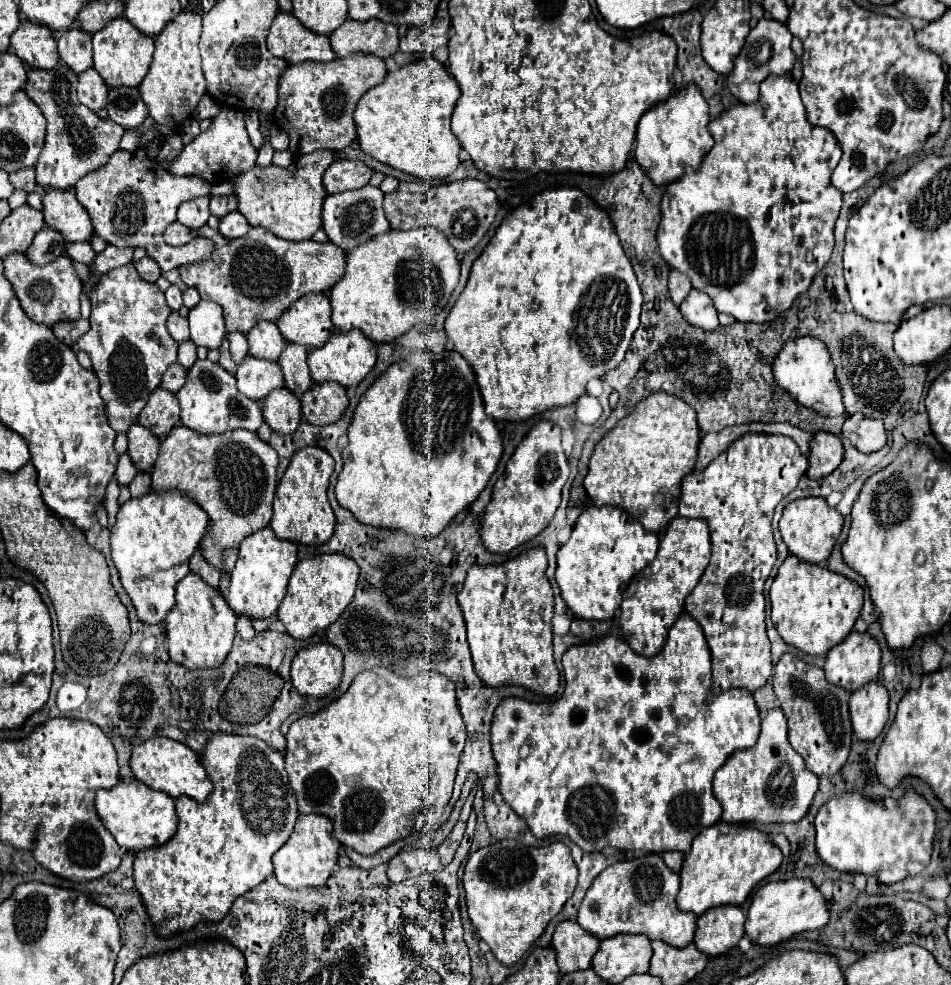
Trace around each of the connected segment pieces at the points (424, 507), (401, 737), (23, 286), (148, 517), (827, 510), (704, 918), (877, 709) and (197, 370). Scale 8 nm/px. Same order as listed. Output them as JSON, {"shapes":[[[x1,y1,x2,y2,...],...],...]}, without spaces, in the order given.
{"shapes":[[[413,350,409,352,405,358,401,358,399,362,393,362,373,384,371,388,361,396,353,420,349,424,347,430,347,446,343,448,343,470,339,474,337,486,335,486,335,496,339,500,339,504,347,510,351,510,355,514,357,520,361,520,363,524,371,524,371,526,383,526,383,528,391,528,391,530,403,530,403,532,411,532,413,536,437,536,451,518,455,518,461,510,465,510,477,496,479,492,487,486,491,474,497,468,497,462,503,454,503,444,501,444,501,434,499,428,495,424,493,418,489,418,485,414,485,404,481,398,481,390,477,386,477,376,473,372,473,368,469,366,469,362,453,350,445,350,445,352,423,352,423,350]],[[377,668,357,674,349,690,327,708,291,724,285,764,289,784,297,794,299,812,315,812,331,818,335,824,333,834,341,844,361,854,375,854,423,828,429,812,443,814,453,792,465,740,467,732,459,714,455,684,447,676,425,670,413,678,403,678,387,668]],[[9,254,3,258,3,264,5,264,5,276,13,284,15,294,21,302,21,308,29,314,33,322,53,326,59,320,77,320,81,316,79,294,83,290,83,284,73,270,71,258,59,256,51,264,37,266,37,264,31,264,31,260,27,260,25,254]],[[149,490,145,496,131,498,125,504,121,504,117,512,117,522,111,528,111,558,115,568,119,570,121,584,125,586,127,594,131,596,137,608,139,620,143,620,145,624,161,622,167,616,167,612,173,608,175,586,187,576,189,558,205,534,207,522,209,522,207,512,203,512,195,500,191,500,179,490,165,490,165,492]],[[797,498,785,506,783,516,779,520,779,530,791,554,799,556,805,562,825,564,837,538,841,536,843,516,835,508,831,508,825,498]],[[717,906,709,908,709,912,697,918,697,930,693,944,705,952,707,956,725,954,729,948,737,946,741,936,745,934,743,928,745,914,739,906]],[[879,680,861,686,849,698,853,732,859,740,875,740,889,718,889,692]],[[197,360,191,366,189,378,185,386,177,392,177,398,181,402,183,426,199,434,223,434,235,428,245,428,255,432,263,424,261,406,255,400,245,398,245,394,237,390,235,376,211,360]]]}

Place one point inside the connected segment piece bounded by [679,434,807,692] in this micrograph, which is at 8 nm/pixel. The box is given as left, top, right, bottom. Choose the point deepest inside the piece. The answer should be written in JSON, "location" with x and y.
{"location":[736,493]}

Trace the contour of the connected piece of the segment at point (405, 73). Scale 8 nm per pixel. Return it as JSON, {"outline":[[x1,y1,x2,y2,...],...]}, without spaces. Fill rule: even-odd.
{"outline":[[421,58,389,72,379,86,363,94,355,108,357,136,363,152,413,176,449,176,461,162,461,144,449,126,459,94,457,82,435,58]]}

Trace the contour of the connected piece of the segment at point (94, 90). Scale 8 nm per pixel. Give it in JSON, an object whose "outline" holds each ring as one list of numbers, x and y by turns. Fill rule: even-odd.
{"outline":[[89,68,85,72,79,74,79,84,77,84,77,96,79,102,85,104,89,110,99,112,101,108,107,106,107,84,101,78,101,74,97,74,95,68]]}

